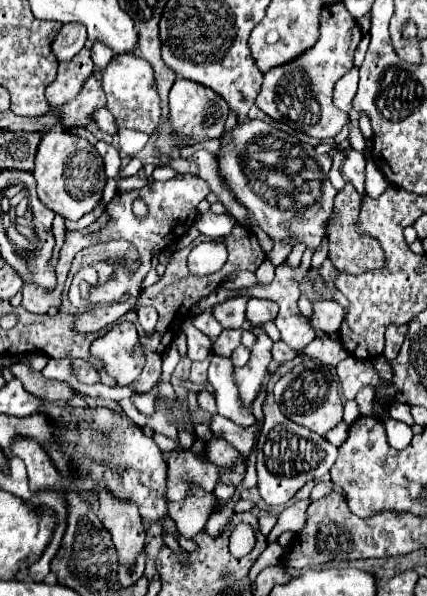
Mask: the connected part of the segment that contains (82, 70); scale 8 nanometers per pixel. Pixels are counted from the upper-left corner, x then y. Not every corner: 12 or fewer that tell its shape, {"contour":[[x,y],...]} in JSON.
{"contour":[[91,49],[59,63],[47,101],[63,105],[75,99],[93,73]]}

